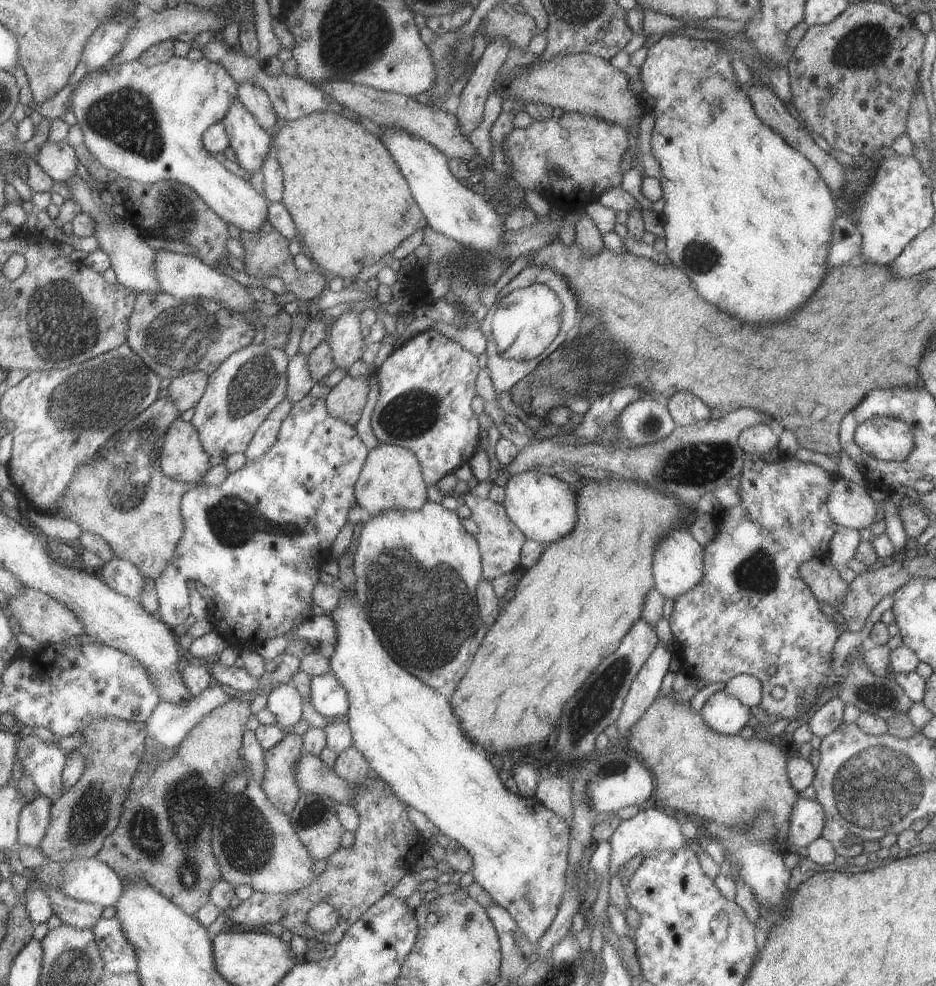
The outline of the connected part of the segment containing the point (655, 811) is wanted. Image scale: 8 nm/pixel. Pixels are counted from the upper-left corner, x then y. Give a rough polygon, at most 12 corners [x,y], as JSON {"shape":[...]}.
{"shape":[[659,806],[623,820],[611,837],[610,878],[635,855],[688,848]]}

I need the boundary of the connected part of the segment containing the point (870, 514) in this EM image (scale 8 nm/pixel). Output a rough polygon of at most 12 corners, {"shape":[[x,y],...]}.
{"shape":[[841,476],[827,499],[832,521],[848,529],[869,527],[874,493]]}

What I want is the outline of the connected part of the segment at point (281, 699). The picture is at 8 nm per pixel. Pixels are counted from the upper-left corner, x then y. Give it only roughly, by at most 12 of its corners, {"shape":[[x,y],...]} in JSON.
{"shape":[[292,683],[276,685],[267,708],[282,730],[303,718]]}

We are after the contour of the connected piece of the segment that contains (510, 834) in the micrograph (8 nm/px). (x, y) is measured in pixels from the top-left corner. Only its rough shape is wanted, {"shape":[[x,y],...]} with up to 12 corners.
{"shape":[[341,590],[353,746],[536,948],[569,823],[506,789]]}

